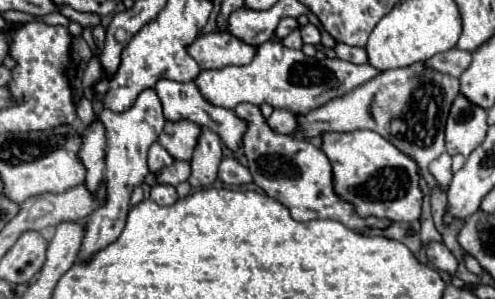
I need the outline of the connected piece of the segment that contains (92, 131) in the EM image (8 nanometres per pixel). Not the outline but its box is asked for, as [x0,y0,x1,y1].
[79,121,105,191]

